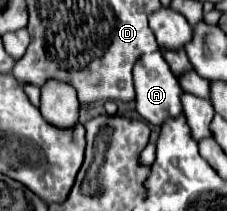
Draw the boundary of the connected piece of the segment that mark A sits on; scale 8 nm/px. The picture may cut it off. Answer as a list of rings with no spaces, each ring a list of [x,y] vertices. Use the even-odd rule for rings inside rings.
[[[159,51],[145,53],[135,61],[133,83],[135,83],[135,109],[147,123],[161,125],[167,117],[175,117],[175,115],[183,113],[181,101],[179,101],[179,95],[183,91],[179,87],[177,77],[173,75],[173,71],[169,69],[169,65],[165,63],[165,59],[161,57]]]

